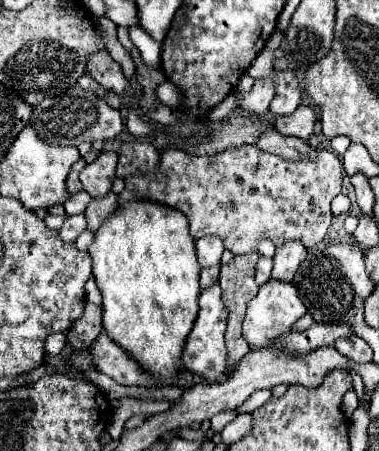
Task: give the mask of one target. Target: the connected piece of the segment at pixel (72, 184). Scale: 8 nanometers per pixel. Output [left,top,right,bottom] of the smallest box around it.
[66,159,84,195]

